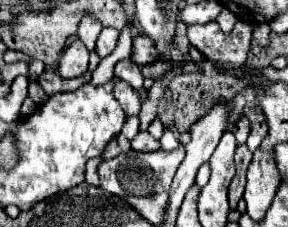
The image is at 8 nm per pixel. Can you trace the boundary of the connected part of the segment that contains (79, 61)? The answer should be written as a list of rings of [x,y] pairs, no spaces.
[[[75,39],[69,47],[63,49],[57,63],[57,73],[63,79],[75,79],[87,71],[87,65],[89,65],[89,53],[85,45],[81,45],[81,41]]]

